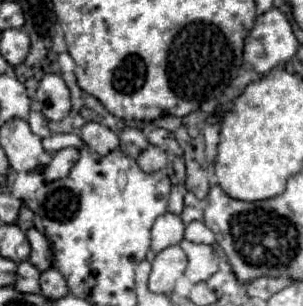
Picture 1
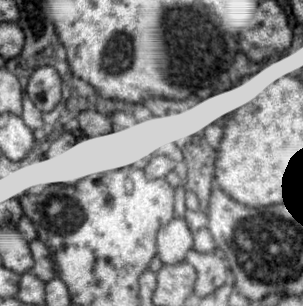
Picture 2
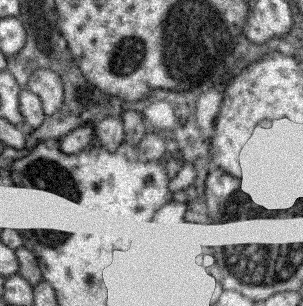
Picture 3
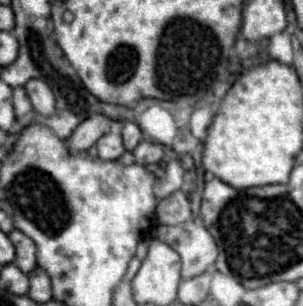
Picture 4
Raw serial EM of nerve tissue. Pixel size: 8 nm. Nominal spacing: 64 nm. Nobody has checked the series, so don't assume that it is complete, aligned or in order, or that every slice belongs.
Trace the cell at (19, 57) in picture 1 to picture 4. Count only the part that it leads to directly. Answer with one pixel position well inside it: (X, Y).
(2, 47)

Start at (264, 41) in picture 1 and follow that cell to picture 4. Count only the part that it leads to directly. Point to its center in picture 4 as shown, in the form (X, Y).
(264, 16)

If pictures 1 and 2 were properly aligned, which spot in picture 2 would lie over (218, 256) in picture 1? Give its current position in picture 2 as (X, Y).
(226, 269)

